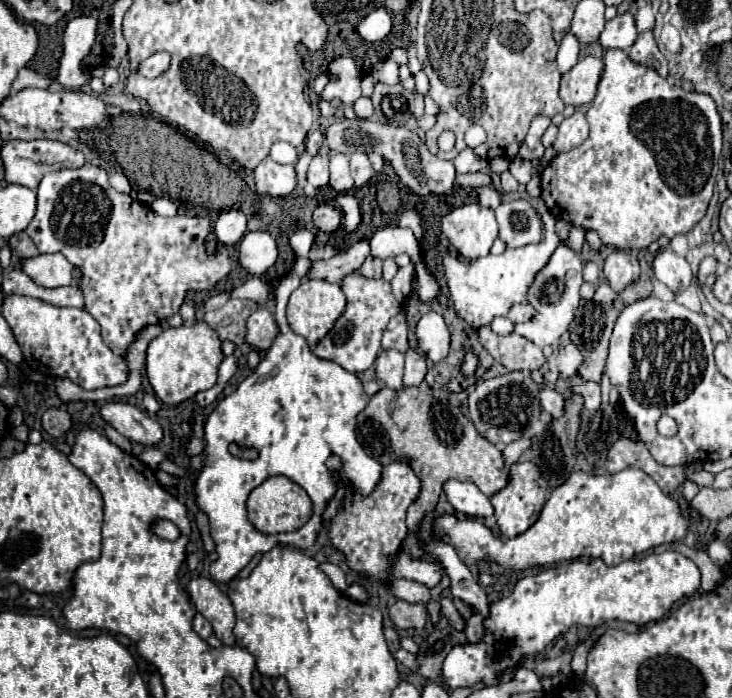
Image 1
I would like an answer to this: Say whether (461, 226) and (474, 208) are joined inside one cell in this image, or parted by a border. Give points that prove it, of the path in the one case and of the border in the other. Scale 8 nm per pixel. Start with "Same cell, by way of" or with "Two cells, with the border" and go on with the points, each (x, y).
Same cell, by way of (470, 219)

